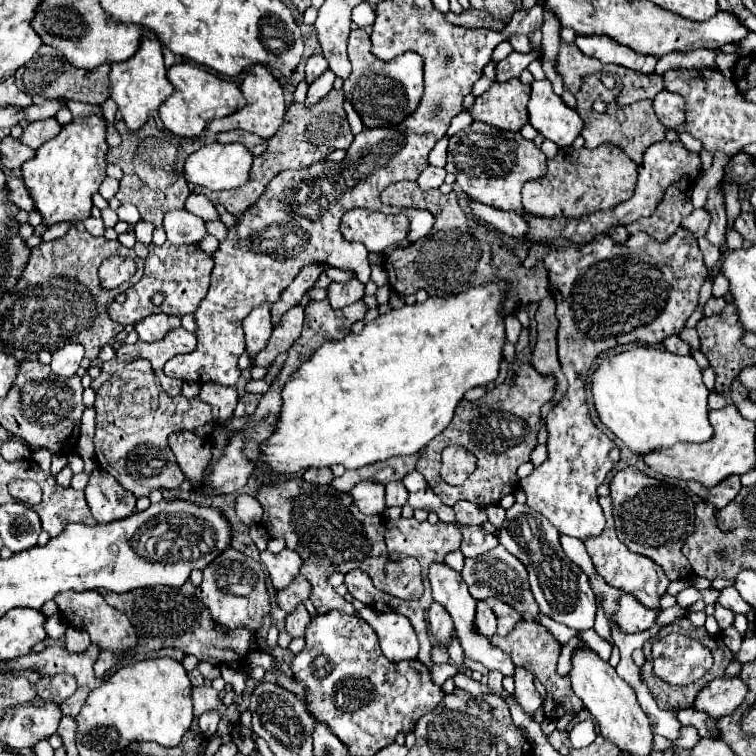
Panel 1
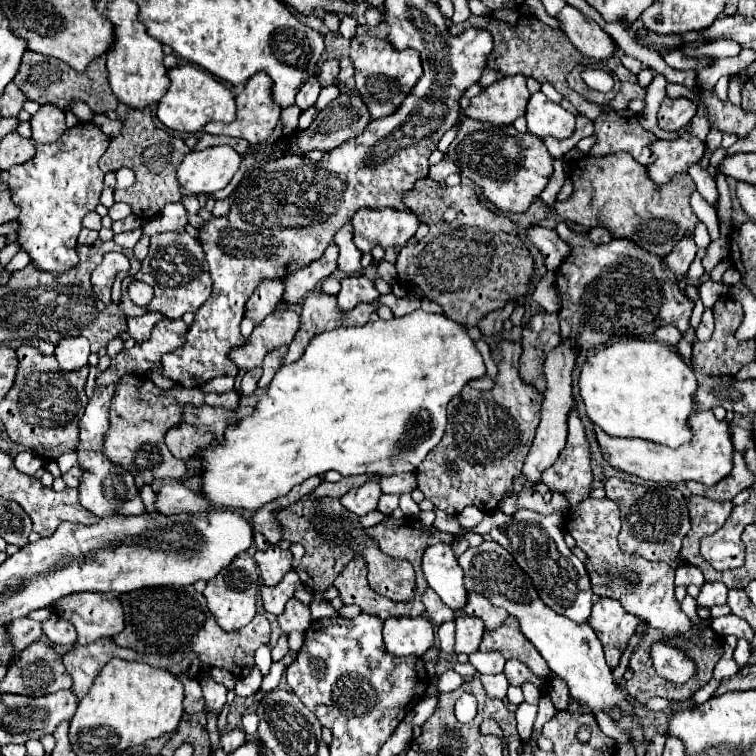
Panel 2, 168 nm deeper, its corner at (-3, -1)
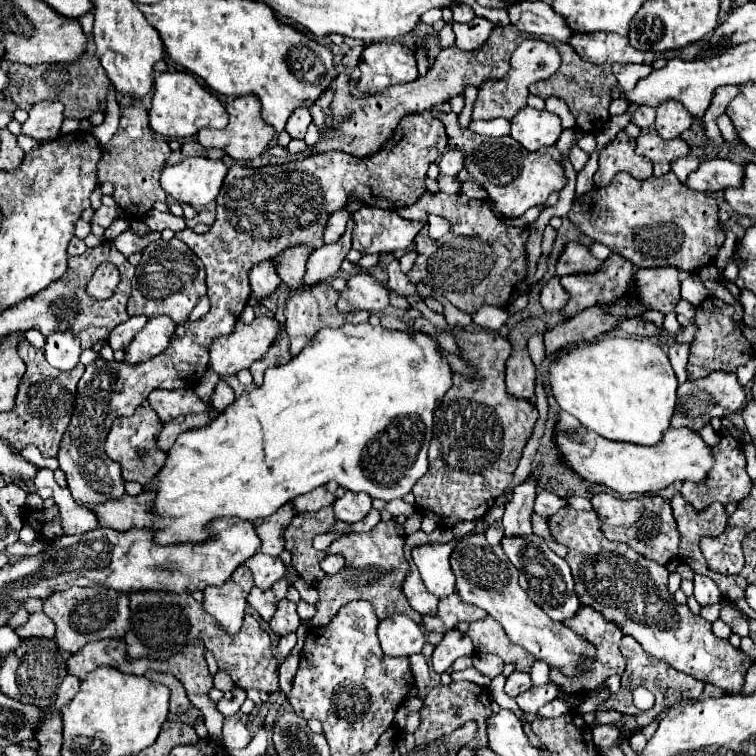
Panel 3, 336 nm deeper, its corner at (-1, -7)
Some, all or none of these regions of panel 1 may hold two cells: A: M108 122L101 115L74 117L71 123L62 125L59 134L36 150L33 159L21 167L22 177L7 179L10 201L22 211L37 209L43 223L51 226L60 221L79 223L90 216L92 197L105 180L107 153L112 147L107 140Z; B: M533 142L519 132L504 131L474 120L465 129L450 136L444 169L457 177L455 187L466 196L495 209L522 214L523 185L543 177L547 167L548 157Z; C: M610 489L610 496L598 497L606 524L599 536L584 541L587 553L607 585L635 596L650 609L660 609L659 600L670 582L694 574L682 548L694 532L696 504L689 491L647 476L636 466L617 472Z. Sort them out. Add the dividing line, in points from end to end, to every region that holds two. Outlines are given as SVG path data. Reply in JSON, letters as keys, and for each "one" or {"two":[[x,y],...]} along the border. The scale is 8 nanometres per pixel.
{"A":{"two":[[22,177],[28,193],[35,208]]},"B":"one","C":{"two":[[610,495],[611,516],[616,536],[633,552],[644,554],[658,564],[670,581]]}}

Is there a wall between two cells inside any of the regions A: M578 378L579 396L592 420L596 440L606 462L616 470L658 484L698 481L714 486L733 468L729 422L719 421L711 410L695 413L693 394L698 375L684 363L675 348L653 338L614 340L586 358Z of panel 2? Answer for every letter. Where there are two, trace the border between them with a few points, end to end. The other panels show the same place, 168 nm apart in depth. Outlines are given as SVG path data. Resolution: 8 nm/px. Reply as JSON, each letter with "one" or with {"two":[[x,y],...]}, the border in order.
{"A":{"two":[[694,413],[686,422],[690,439],[675,447],[649,439],[610,435],[595,426]]}}

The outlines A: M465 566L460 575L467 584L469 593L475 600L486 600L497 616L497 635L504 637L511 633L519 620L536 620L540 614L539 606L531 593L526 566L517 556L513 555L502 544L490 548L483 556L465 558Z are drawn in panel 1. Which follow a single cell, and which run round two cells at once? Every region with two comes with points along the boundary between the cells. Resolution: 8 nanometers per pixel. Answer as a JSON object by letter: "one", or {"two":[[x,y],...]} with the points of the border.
{"A":{"two":[[485,599],[490,596],[498,598],[518,610],[523,618]]}}

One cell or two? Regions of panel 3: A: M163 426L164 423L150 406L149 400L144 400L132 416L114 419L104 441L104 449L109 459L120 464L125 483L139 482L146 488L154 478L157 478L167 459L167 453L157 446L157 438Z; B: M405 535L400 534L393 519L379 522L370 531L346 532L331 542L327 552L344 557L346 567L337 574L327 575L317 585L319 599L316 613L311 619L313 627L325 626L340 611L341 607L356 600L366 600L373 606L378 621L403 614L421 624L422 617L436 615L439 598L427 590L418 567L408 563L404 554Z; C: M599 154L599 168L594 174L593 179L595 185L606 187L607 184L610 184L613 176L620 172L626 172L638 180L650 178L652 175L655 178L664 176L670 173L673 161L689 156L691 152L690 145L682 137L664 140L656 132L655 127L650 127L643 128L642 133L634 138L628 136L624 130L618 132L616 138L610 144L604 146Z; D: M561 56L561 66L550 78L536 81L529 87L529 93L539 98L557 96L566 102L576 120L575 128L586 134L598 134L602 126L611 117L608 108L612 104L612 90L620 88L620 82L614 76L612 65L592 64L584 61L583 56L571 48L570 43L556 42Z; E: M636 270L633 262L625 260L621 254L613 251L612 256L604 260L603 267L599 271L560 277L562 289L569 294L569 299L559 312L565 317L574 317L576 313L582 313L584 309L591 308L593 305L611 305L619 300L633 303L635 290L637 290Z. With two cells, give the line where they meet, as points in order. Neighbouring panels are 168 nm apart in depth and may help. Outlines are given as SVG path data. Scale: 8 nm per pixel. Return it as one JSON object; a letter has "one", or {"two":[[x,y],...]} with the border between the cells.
{"A":"one","B":{"two":[[410,564],[403,579],[403,594],[407,601],[423,615]]},"C":{"two":[[636,137],[634,150],[640,155],[644,155],[651,162],[653,174]]},"D":"one","E":"one"}

